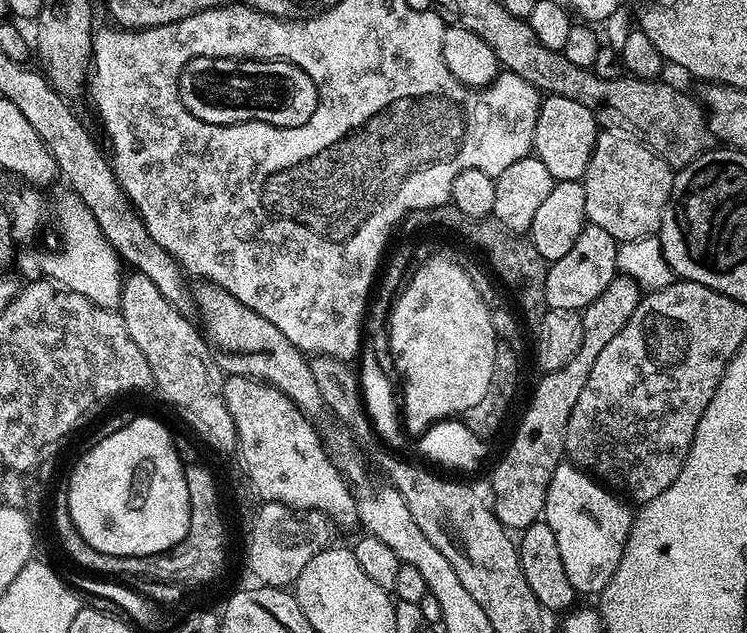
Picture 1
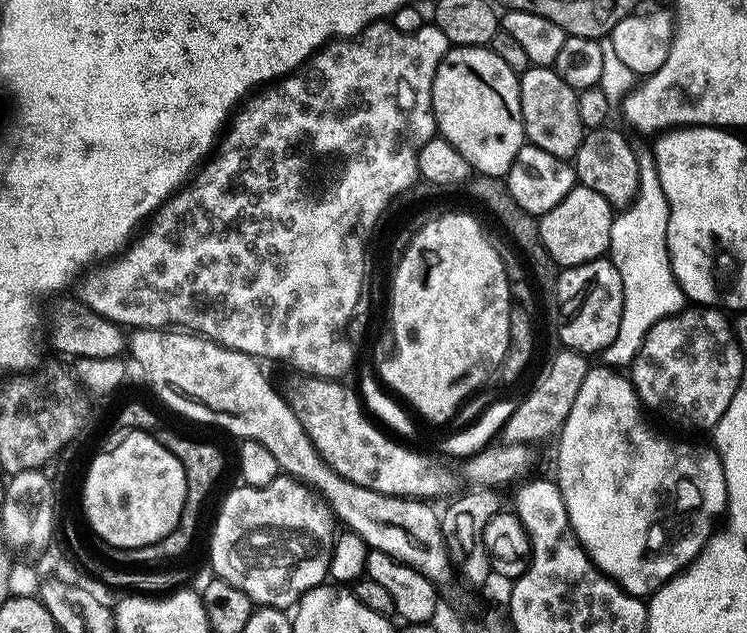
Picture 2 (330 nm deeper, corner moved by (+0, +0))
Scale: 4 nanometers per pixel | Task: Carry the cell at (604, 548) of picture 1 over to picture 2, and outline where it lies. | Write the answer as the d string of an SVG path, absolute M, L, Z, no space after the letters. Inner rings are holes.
M607 366L589 367L585 380L578 389L578 396L574 399L574 406L570 409L569 417L561 426L556 444L556 476L554 482L560 488L562 502L566 502L566 514L570 518L570 526L578 538L578 542L586 550L586 554L594 561L596 567L604 572L620 587L625 588L631 596L641 598L651 597L652 593L658 591L672 576L683 572L689 564L695 560L698 553L706 546L712 533L717 531L718 521L725 515L728 506L728 495L726 494L726 474L716 453L715 447L704 444L687 444L684 440L671 440L660 432L652 429L652 424L647 420L646 409L640 402L640 395L627 375L619 376L619 371Z

